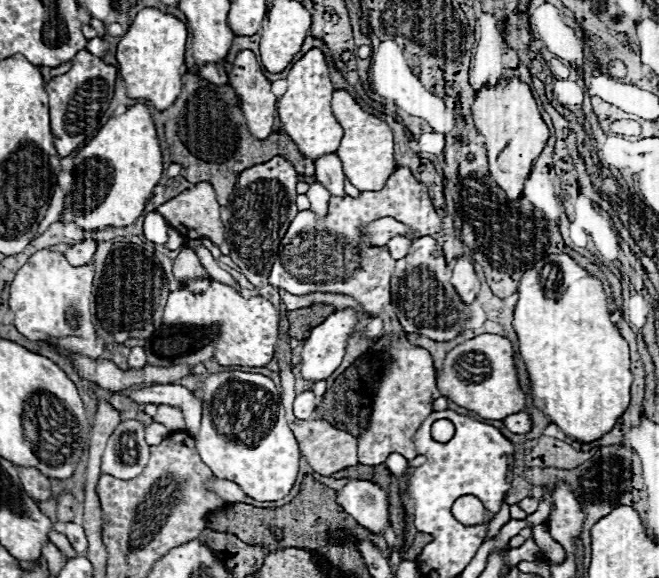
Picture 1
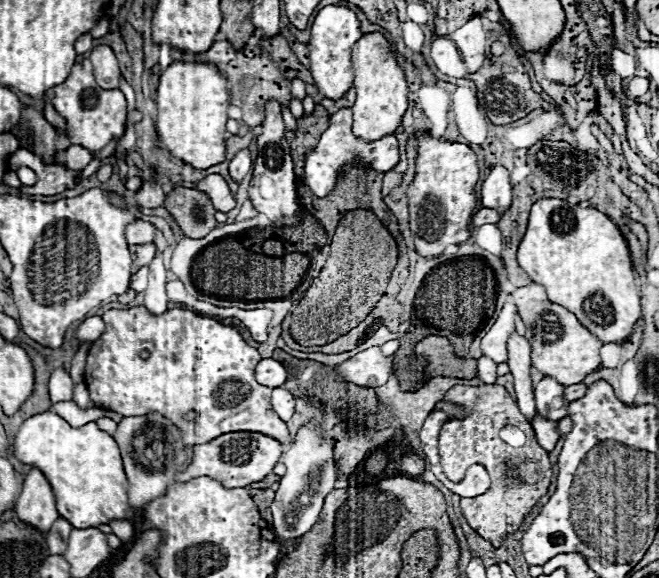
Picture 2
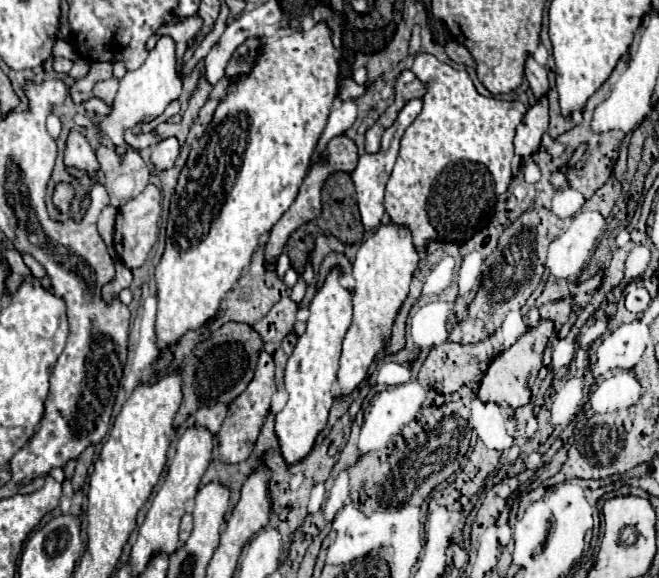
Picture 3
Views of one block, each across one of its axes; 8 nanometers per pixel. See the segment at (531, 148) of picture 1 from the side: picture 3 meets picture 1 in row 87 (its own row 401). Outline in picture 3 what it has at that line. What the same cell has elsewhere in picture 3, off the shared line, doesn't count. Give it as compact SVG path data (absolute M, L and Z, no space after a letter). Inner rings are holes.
M540 320L538 326L528 328L508 350L504 350L500 356L494 358L494 362L490 364L482 384L480 384L480 392L478 398L482 402L496 402L496 404L510 404L512 408L524 406L530 400L530 384L534 382L540 366L542 366L542 352L546 348L548 338L554 332L554 322L552 320Z

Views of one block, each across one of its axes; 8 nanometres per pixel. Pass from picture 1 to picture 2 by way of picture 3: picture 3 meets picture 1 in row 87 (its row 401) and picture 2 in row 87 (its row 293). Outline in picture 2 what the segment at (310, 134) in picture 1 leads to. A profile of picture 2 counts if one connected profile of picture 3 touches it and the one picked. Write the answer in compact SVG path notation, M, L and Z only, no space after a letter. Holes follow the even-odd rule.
M324 6L312 24L312 52L310 52L310 72L314 76L316 88L332 100L338 100L344 96L344 92L352 86L352 46L356 44L356 40L362 36L360 32L360 22L356 18L356 14L346 8L346 6Z

